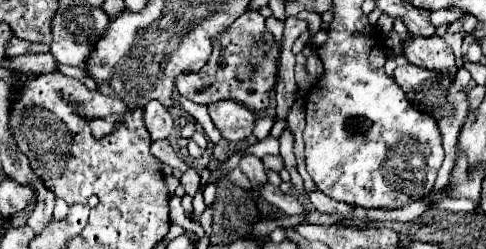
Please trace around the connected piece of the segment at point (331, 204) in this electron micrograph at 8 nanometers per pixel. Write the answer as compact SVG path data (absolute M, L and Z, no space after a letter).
M320 190L310 192L308 198L310 198L310 202L312 202L312 206L314 206L316 210L326 212L326 214L334 214L334 212L338 212L338 214L350 214L350 212L354 212L354 208L356 208L356 206L352 206L352 204L344 204L344 202L332 200L330 196L322 194Z

